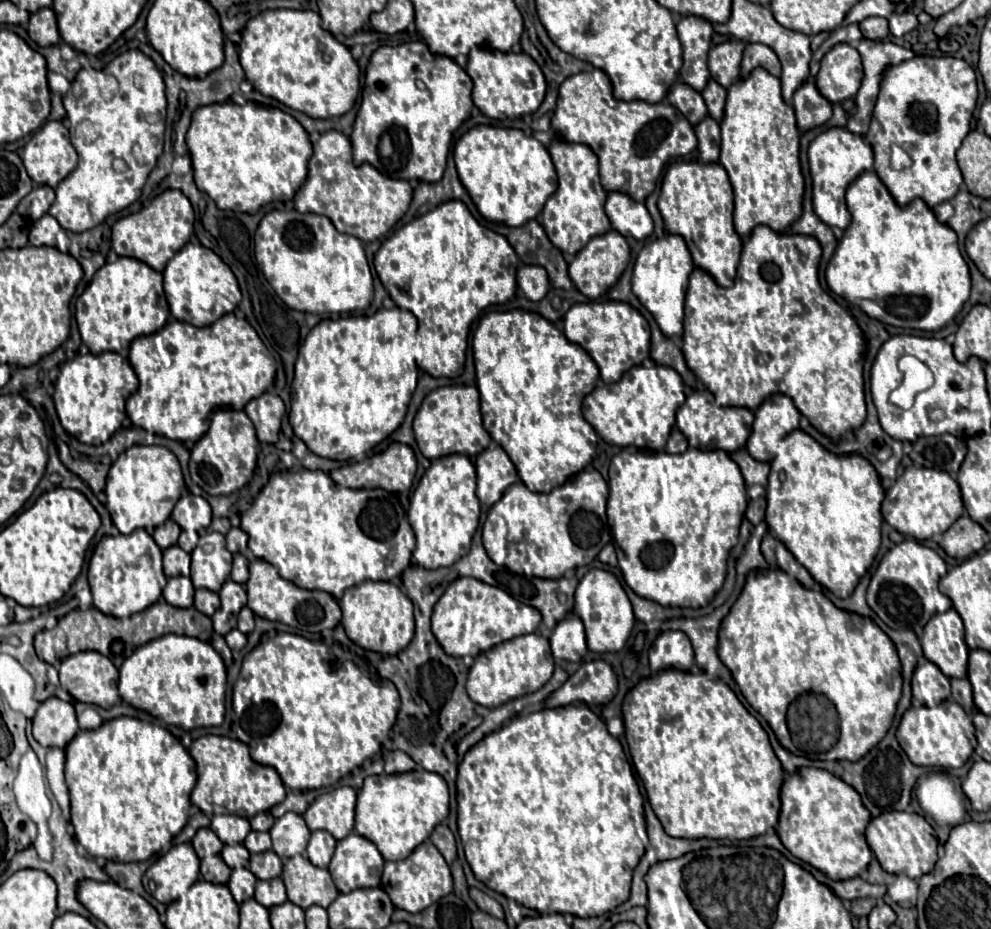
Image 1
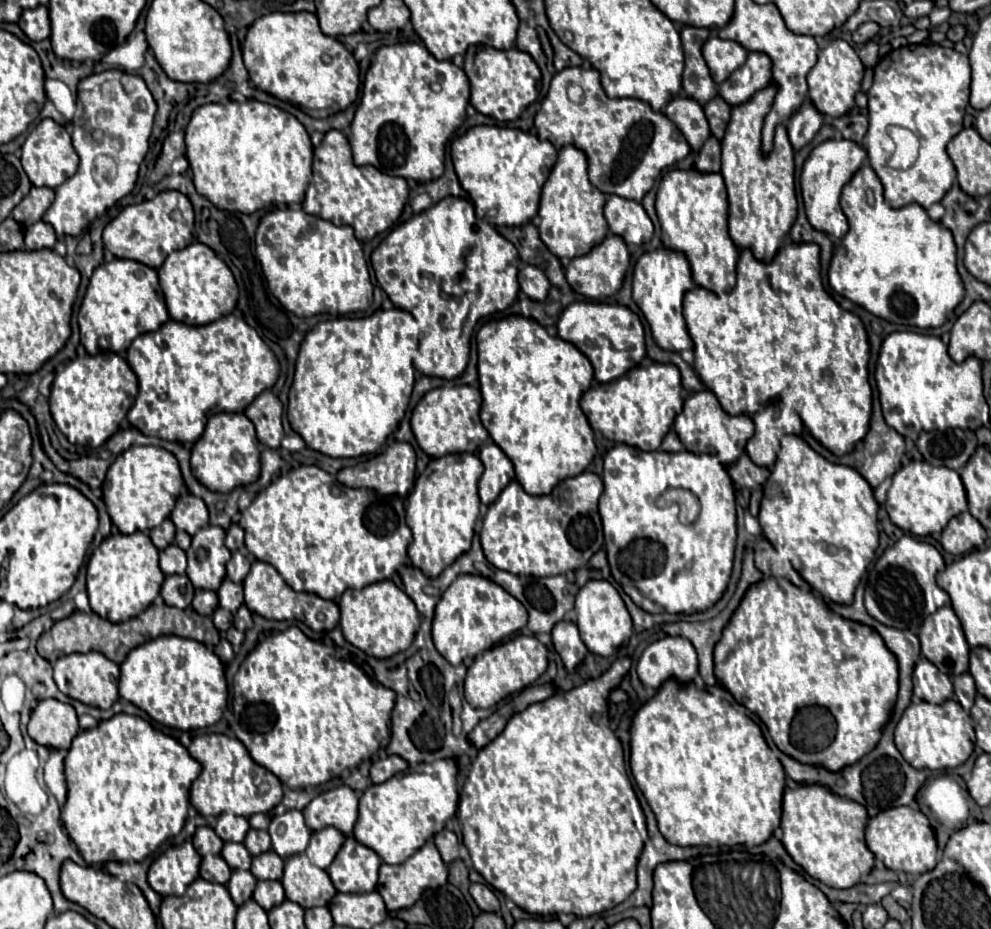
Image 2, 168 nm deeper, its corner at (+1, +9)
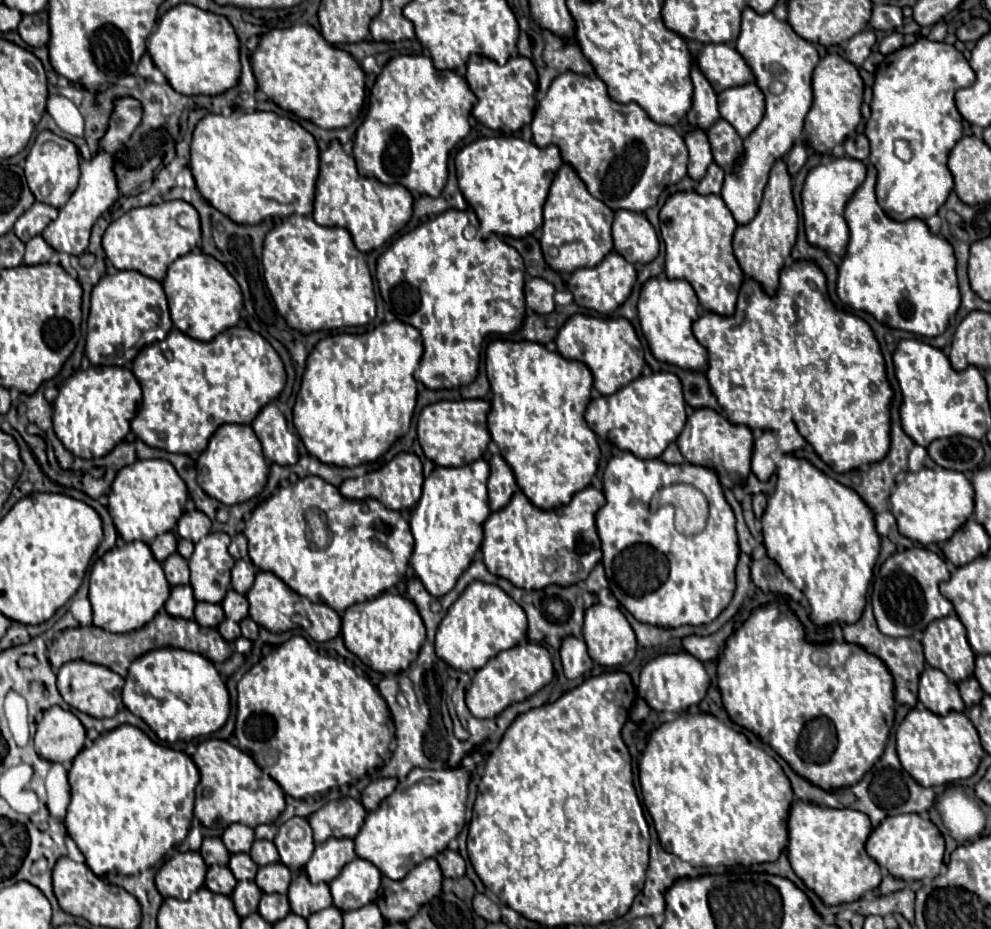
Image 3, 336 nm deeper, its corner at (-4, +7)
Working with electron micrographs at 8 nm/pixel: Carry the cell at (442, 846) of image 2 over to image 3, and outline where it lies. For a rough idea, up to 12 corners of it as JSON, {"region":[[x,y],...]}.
{"region":[[458,850],[436,856],[444,876],[464,876],[466,862]]}

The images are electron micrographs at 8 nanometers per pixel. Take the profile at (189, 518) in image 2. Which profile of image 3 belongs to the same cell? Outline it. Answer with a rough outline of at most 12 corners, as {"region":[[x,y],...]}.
{"region":[[200,510],[184,512],[178,534],[198,542],[210,532],[210,520]]}

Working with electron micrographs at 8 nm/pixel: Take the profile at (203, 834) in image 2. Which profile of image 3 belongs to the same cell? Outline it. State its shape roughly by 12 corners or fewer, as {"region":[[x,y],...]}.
{"region":[[204,838],[200,854],[208,866],[226,866],[230,852],[220,838]]}

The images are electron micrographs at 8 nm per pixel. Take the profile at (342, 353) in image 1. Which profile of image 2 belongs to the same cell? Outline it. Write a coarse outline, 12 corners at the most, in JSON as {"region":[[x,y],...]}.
{"region":[[319,322],[287,418],[311,450],[375,454],[405,416],[419,324]]}

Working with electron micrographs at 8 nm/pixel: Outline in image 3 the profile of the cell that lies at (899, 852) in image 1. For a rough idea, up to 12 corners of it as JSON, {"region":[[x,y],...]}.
{"region":[[920,814],[884,818],[866,852],[902,880],[936,878],[940,830]]}

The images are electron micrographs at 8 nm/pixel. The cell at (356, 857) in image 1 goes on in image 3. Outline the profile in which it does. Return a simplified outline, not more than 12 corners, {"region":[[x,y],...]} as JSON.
{"region":[[354,858],[330,882],[334,906],[374,902],[382,874]]}

